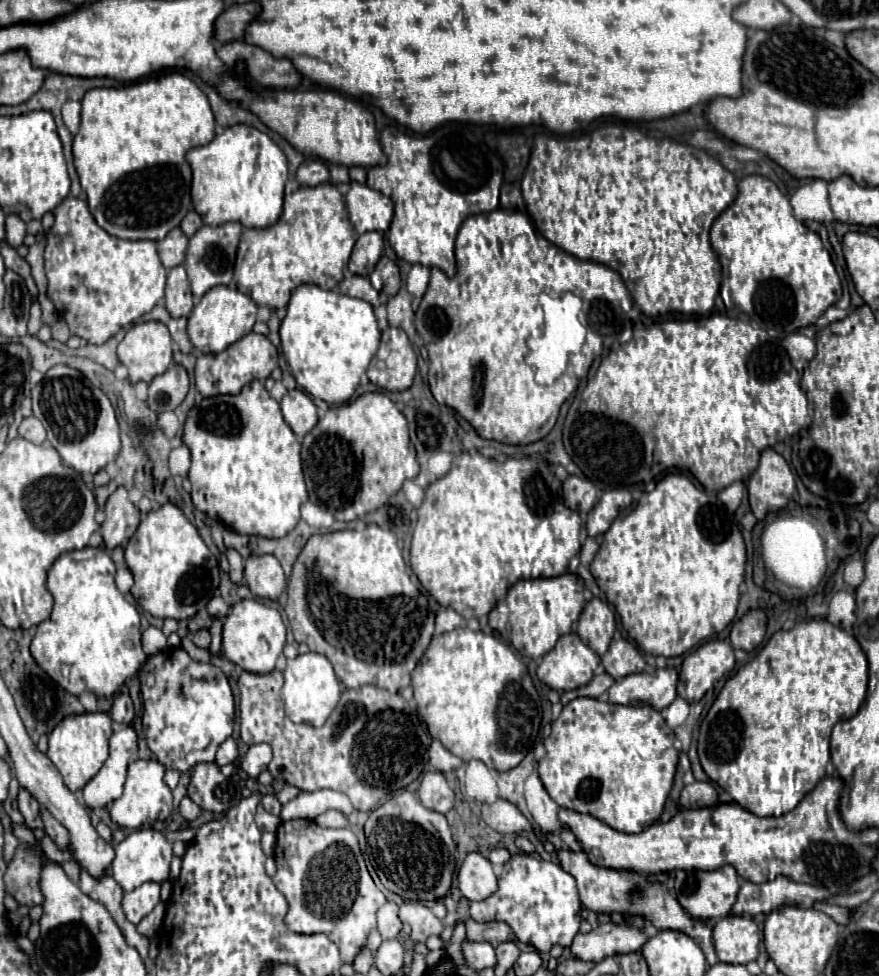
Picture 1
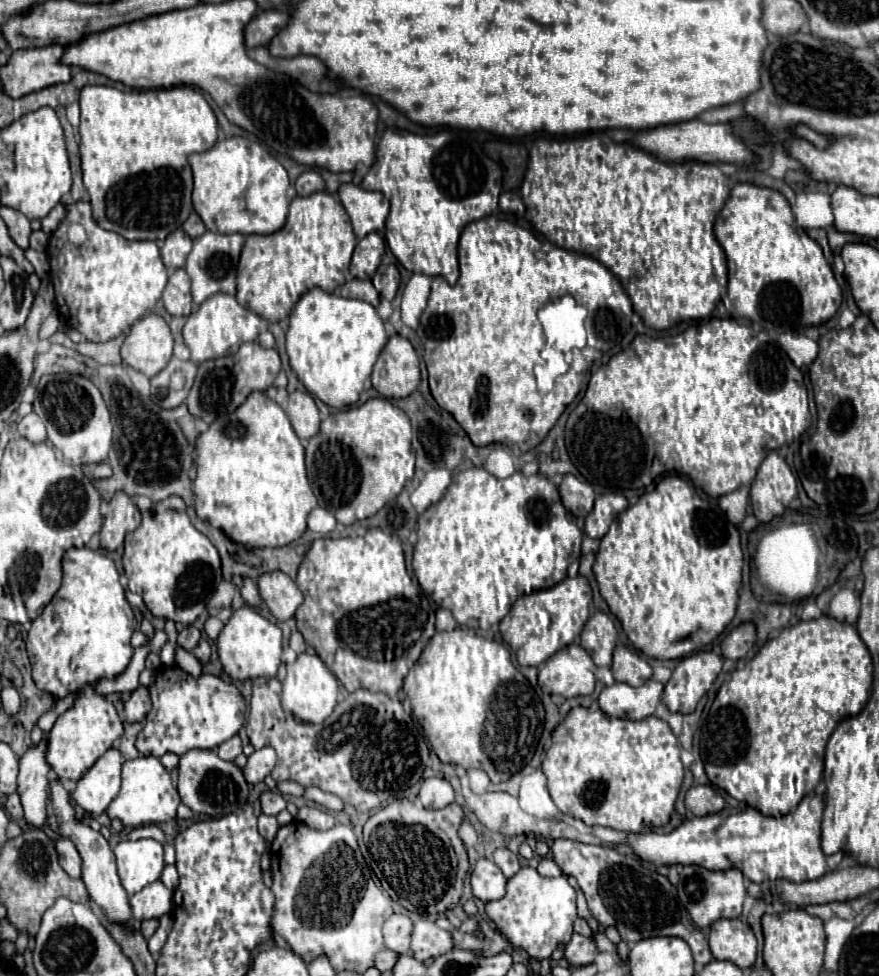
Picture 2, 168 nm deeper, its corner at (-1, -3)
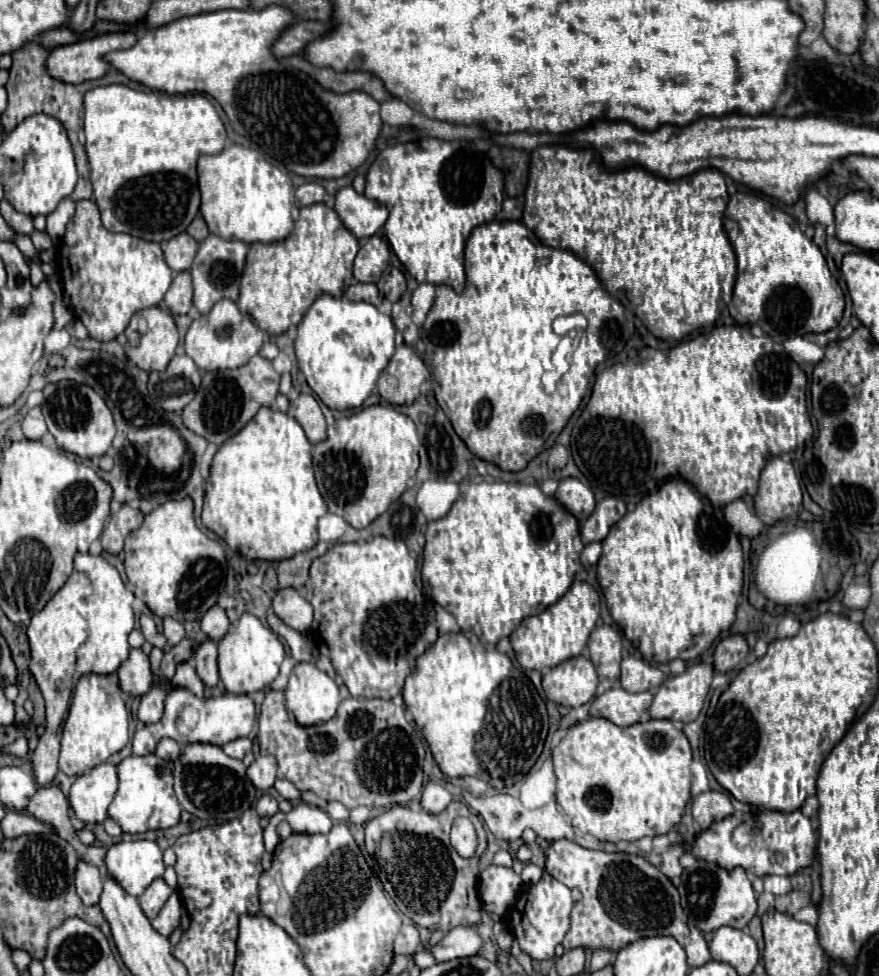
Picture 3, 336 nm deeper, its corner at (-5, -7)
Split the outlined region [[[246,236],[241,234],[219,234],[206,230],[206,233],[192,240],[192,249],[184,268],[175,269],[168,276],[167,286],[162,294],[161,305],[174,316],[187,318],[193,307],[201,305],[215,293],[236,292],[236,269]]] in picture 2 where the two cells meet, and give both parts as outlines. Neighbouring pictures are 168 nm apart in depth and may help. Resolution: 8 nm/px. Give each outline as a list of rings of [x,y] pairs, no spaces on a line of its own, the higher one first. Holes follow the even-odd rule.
[[[206,233],[192,240],[192,249],[184,266],[191,280],[191,296],[195,306],[201,305],[215,293],[236,292],[236,269],[246,236],[241,234]]]
[[[185,268],[169,273],[161,305],[170,315],[187,318],[192,313],[195,304],[191,296],[191,280]]]

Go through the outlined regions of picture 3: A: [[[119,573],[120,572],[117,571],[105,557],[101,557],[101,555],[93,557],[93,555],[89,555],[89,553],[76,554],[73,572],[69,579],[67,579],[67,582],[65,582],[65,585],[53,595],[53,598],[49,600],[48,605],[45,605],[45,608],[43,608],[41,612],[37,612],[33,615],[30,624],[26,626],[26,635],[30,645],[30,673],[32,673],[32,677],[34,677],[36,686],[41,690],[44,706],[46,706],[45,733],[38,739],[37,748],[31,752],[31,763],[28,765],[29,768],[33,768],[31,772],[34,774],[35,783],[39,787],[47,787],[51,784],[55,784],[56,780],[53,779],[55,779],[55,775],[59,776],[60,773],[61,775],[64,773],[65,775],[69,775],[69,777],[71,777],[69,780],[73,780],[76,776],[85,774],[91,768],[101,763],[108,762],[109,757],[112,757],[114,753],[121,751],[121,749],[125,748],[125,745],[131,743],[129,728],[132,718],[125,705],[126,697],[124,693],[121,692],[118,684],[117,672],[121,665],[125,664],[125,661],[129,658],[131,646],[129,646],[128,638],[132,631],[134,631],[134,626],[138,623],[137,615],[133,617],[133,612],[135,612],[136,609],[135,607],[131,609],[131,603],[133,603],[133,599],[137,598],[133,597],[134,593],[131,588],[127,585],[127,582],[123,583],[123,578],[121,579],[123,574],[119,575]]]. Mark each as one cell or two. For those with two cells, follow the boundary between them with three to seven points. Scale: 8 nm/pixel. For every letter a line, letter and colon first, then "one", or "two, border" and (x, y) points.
A: two, border (116, 673), (96, 674), (88, 672), (75, 683), (59, 739), (57, 766), (60, 772)

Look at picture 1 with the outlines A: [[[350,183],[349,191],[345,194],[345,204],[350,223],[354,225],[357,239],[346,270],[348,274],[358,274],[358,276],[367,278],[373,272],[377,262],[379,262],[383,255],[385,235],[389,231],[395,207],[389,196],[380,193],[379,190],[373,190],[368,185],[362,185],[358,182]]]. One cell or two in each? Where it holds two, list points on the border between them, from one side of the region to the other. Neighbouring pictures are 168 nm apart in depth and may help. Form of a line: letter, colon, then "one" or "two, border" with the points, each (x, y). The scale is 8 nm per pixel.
A: two, border (357, 234), (375, 230), (384, 235)

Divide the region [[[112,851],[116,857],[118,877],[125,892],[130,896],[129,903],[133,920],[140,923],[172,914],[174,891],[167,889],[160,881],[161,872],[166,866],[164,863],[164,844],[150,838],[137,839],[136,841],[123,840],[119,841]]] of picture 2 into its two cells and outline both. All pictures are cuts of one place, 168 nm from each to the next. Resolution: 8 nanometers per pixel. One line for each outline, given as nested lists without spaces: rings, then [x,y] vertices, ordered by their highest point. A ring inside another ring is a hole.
[[[156,839],[123,840],[112,850],[116,857],[118,877],[129,896],[161,878],[164,844]]]
[[[160,880],[149,883],[129,898],[133,920],[140,923],[172,914],[173,895],[174,891],[167,889]]]

